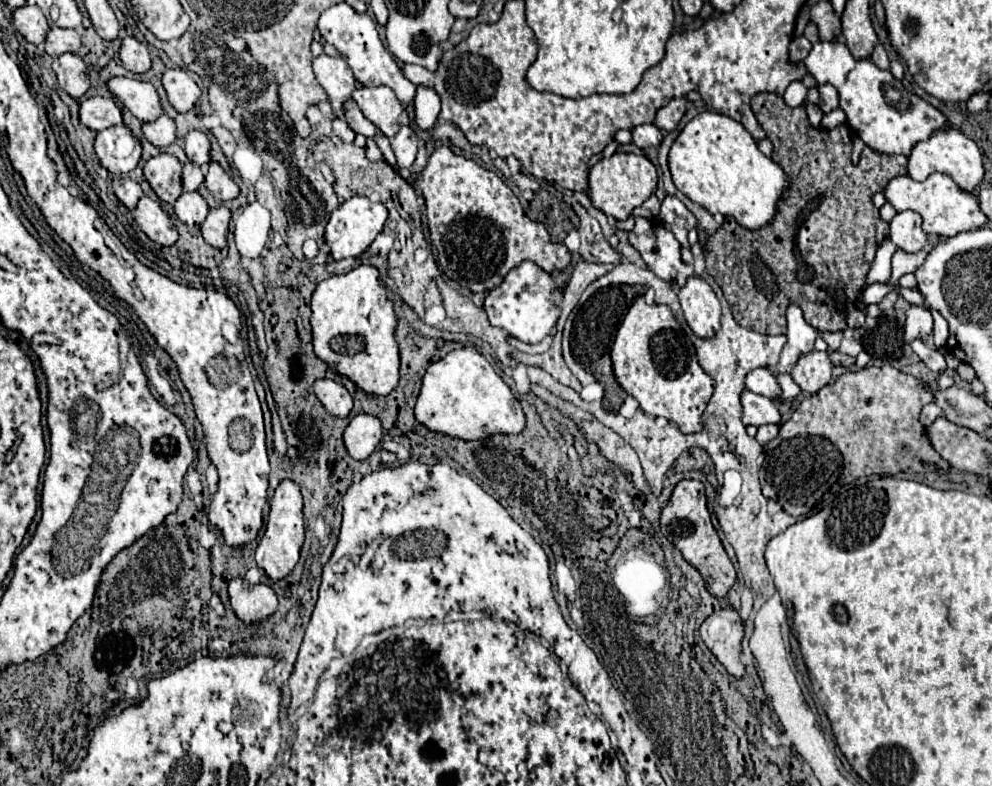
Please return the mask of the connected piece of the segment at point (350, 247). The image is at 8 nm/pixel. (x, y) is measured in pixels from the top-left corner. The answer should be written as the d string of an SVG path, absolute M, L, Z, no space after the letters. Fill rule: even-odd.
M351 197L343 205L339 205L325 227L325 241L329 243L329 253L335 261L347 259L347 257L359 257L367 251L367 247L373 243L373 239L381 233L383 225L387 221L387 209L383 203L373 203L367 197Z

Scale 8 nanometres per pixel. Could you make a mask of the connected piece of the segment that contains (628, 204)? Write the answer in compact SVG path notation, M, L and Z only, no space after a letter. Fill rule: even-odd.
M615 153L609 159L601 159L589 173L589 189L593 195L593 205L601 209L607 217L625 221L635 207L639 207L657 187L657 169L645 155Z

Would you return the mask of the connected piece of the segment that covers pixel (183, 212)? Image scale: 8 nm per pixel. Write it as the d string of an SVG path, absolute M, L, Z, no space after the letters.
M193 191L193 193L181 193L179 199L173 203L173 211L179 221L187 225L201 225L209 213L209 207L205 199Z

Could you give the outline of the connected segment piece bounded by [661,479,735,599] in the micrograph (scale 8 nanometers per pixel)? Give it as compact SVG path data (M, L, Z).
M689 479L677 483L669 503L661 511L661 533L683 553L685 561L701 573L701 577L705 579L705 587L713 597L721 599L729 593L731 585L735 583L735 569L711 523L707 499L705 499L705 487L701 481Z

